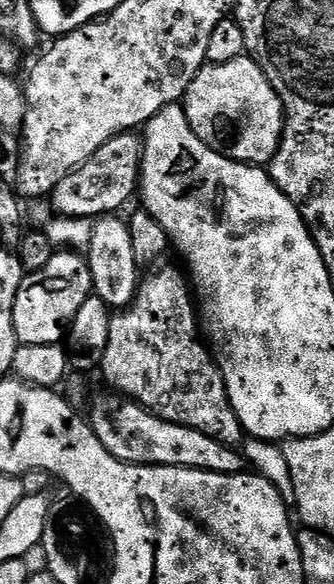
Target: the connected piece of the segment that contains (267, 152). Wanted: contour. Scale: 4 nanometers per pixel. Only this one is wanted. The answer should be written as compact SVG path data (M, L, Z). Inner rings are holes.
M250 56L229 60L229 64L203 65L184 92L181 105L193 132L221 156L262 167L275 159L283 138L283 105Z

